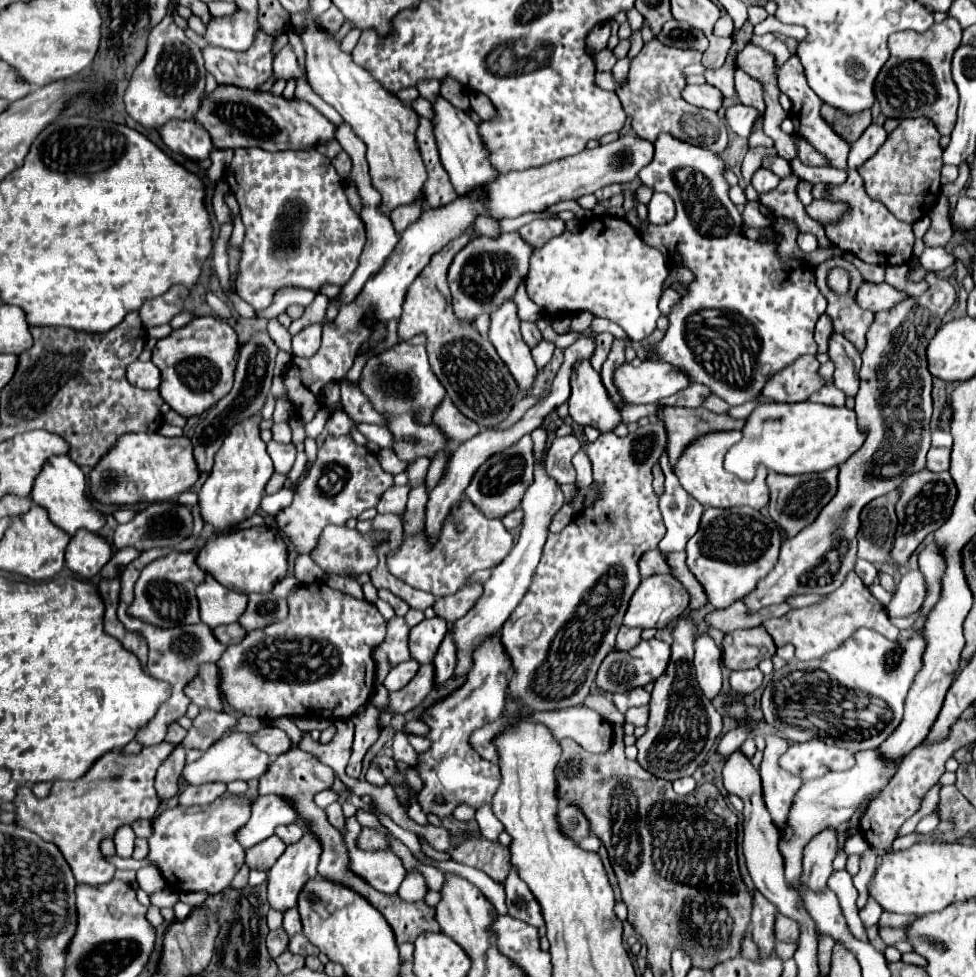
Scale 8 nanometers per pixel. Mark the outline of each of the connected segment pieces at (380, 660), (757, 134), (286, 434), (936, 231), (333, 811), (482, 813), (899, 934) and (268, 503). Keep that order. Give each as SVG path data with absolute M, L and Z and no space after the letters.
M394 616L388 620L386 628L386 638L374 650L374 662L376 662L376 680L384 682L386 674L400 662L410 660L410 650L408 650L408 626L404 618Z
M762 118L756 122L756 130L754 130L754 134L750 136L750 146L766 146L766 148L774 146L772 138L768 138L768 136L764 134L764 130L762 130Z
M280 422L280 424L272 426L272 440L280 442L280 444L288 444L290 438L292 438L292 432L290 432L288 422Z
M940 196L938 202L930 208L928 216L932 218L930 230L924 234L924 246L934 248L934 246L946 246L952 238L952 226L948 218L948 198Z
M334 802L334 804L330 804L328 808L326 808L326 814L328 814L328 820L336 826L336 830L340 830L342 834L346 832L346 818L344 818L344 814L342 814L342 808L340 808L340 804L338 802Z
M484 804L476 810L476 822L478 822L482 834L486 834L486 838L490 838L490 840L498 840L498 834L504 830L502 822L494 816L490 804Z
M886 928L886 930L880 930L880 936L884 938L884 942L886 942L886 944L896 944L896 942L906 940L906 930L898 930L898 928Z
M282 488L278 494L272 494L272 496L264 496L262 498L262 510L270 516L276 516L280 510L288 508L292 504L292 490L288 488Z

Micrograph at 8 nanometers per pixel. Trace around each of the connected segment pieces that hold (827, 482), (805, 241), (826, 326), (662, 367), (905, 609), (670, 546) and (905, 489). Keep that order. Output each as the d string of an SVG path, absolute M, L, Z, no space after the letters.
M830 468L818 474L800 474L800 476L786 476L786 474L776 474L776 472L768 474L766 482L772 496L770 506L768 506L770 516L774 518L774 522L778 522L778 526L782 526L786 536L798 534L804 526L814 522L818 512L834 498L836 486L838 486L836 478L838 478L838 468Z
M800 234L798 246L800 246L804 252L814 252L814 250L818 248L818 240L816 240L814 234Z
M822 314L822 316L818 318L818 322L816 322L816 332L814 332L814 340L816 340L816 344L818 344L818 354L826 352L828 338L830 338L832 330L834 330L834 328L832 328L830 318L826 318L826 314Z
M648 360L638 368L624 364L614 382L618 382L618 390L622 390L622 398L626 398L628 404L656 404L692 384L684 370L678 370L668 362Z
M910 570L902 576L898 582L898 590L890 604L886 606L886 612L890 618L894 616L908 616L916 612L926 598L926 580L920 570Z
M666 450L660 456L660 466L666 476L666 490L660 496L660 510L662 510L666 534L660 540L658 550L670 554L686 548L686 542L698 530L704 506L694 502L694 498L690 498L690 494L680 486L678 476L670 466L670 458Z
M926 468L920 470L918 474L912 474L910 478L906 478L906 482L902 482L902 486L898 490L900 490L900 498L896 502L898 528L894 534L892 558L894 558L896 566L902 566L908 562L912 552L922 544L922 540L930 532L936 532L938 526L942 526L942 522L946 522L946 518L950 518L950 510L954 506L954 498L958 492L956 492L954 480L950 478L948 472L934 474Z

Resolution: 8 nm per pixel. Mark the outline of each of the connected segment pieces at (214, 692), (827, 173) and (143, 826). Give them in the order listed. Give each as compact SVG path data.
M202 664L198 668L198 674L192 678L192 682L186 684L184 692L196 706L222 712L224 710L224 702L220 698L218 676L216 674L218 672L216 672L214 664Z
M798 157L790 161L791 169L800 179L817 184L820 182L842 184L847 178L846 172L831 167L811 167L804 165Z
M136 820L132 824L132 830L138 838L149 838L152 835L152 823L150 820Z

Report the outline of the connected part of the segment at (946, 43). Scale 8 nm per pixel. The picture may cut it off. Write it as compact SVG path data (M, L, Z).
M946 18L940 24L932 24L926 34L896 32L888 38L890 58L882 66L876 78L876 98L880 102L882 114L888 118L930 118L942 136L950 136L956 110L958 110L958 88L952 80L950 64L954 50L960 46L960 24L954 18Z

